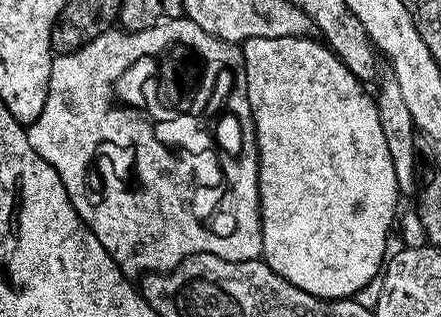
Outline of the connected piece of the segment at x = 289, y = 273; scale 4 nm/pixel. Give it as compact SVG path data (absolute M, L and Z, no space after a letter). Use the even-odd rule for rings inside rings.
M307 36L289 38L249 38L243 41L241 71L247 83L247 97L251 117L255 123L255 141L259 151L259 221L263 227L262 259L278 276L293 286L305 290L323 300L346 300L354 297L367 283L380 275L385 264L386 240L392 235L391 223L395 220L395 207L401 193L397 174L393 174L393 158L389 158L389 146L381 130L381 118L377 118L377 103L358 78L342 64L326 43Z

